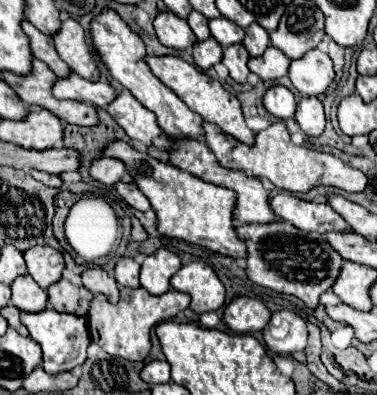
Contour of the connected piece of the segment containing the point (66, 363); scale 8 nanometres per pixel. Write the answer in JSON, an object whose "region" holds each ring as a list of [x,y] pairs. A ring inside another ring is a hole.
{"region":[[[44,309],[38,313],[20,313],[20,319],[30,331],[30,337],[42,347],[42,367],[46,373],[56,375],[62,371],[70,371],[76,365],[82,365],[87,359],[87,349],[90,345],[90,333],[86,317],[58,313],[54,309]]]}

